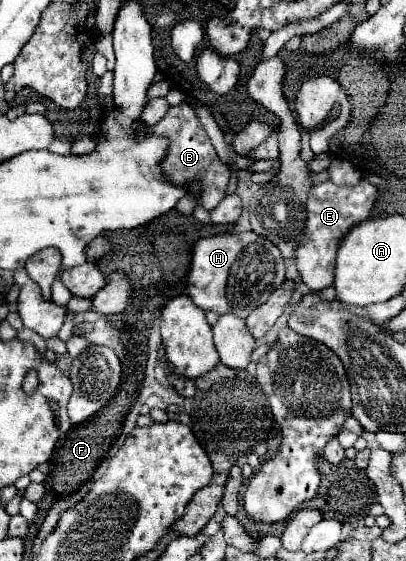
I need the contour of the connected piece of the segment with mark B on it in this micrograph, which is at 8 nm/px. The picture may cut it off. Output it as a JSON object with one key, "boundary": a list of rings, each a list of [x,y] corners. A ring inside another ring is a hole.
{"boundary":[[[182,102],[178,106],[172,106],[164,118],[154,124],[154,126],[148,126],[142,122],[142,126],[138,126],[138,132],[136,136],[140,140],[148,138],[148,136],[158,136],[158,138],[166,138],[168,140],[168,150],[166,150],[166,156],[162,160],[162,174],[166,176],[166,180],[174,186],[190,186],[194,182],[200,184],[200,202],[206,210],[212,210],[218,206],[218,202],[226,196],[226,186],[228,186],[228,166],[218,158],[206,130],[202,128],[202,124],[198,122],[194,110],[190,104]]]}

